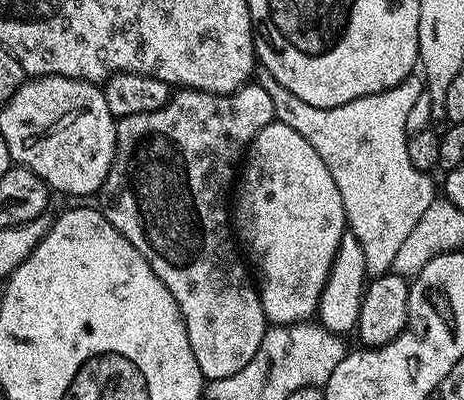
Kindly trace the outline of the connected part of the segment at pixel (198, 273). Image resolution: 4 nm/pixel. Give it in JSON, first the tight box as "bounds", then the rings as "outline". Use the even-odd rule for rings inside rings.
{"bounds":[99,84,275,380],"outline":[[[246,84],[230,94],[178,89],[163,108],[149,114],[129,114],[117,122],[117,151],[99,191],[102,216],[139,248],[143,260],[151,264],[151,272],[175,296],[187,328],[187,340],[191,340],[191,352],[195,352],[195,364],[199,364],[205,380],[230,378],[247,368],[255,352],[259,352],[267,329],[258,287],[251,274],[249,279],[233,247],[229,201],[243,155],[263,128],[263,120],[273,119],[275,104],[271,104],[271,96],[262,86],[256,84]],[[141,218],[149,242],[141,239]]]}

